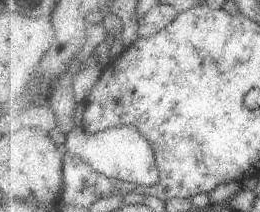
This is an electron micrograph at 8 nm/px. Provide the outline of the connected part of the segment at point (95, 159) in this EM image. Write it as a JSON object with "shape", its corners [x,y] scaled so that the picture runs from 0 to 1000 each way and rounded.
{"shape":[[[323,590],[285,594],[242,660],[273,722],[312,741],[342,788],[388,811],[388,825],[562,877],[619,854],[619,797],[604,778],[588,684],[519,594],[458,594],[369,632],[338,623]]]}

